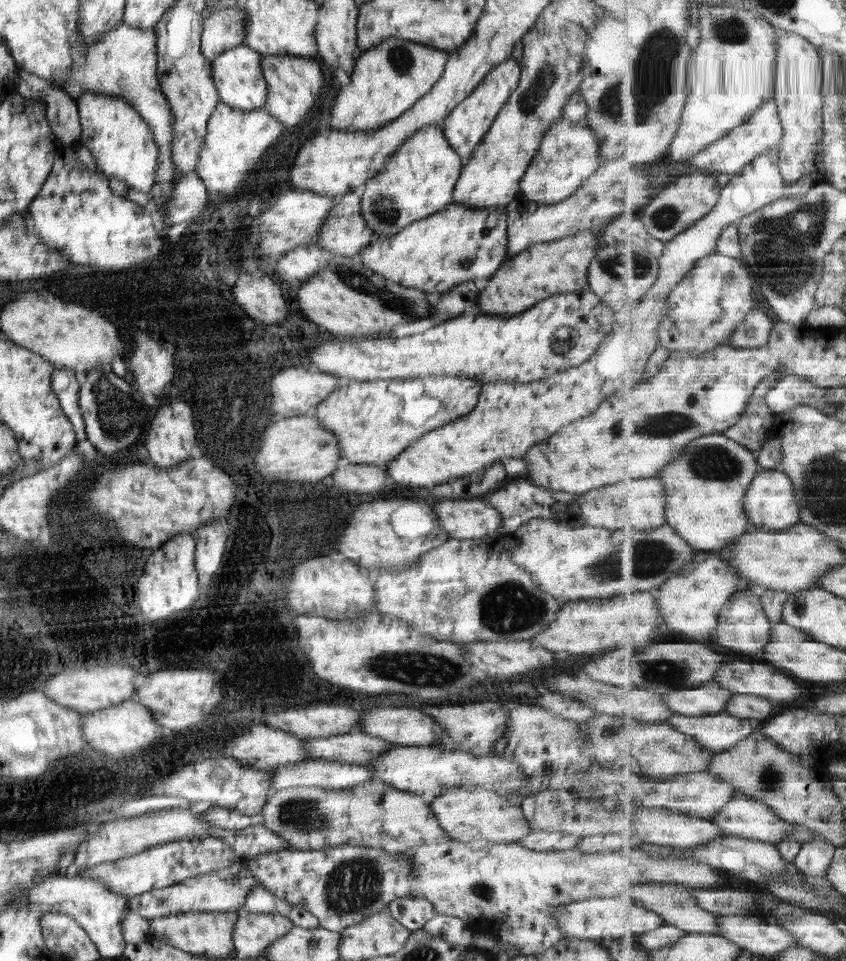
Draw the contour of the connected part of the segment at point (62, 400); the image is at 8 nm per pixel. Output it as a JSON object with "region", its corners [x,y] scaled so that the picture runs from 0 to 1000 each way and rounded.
{"region":[[[77,384],[78,391],[80,392],[82,399],[77,404],[72,404],[69,408],[64,408],[67,413],[67,419],[70,425],[76,429],[77,434],[84,441],[89,459],[97,459],[102,452],[99,451],[99,439],[96,433],[91,418],[91,409],[93,408],[93,396],[95,394],[89,390],[87,386]]]}

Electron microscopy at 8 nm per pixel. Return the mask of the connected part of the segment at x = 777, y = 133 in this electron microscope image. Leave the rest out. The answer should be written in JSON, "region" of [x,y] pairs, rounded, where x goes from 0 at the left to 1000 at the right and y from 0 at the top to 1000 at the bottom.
{"region":[[[914,102],[904,106],[892,120],[888,121],[885,127],[864,135],[864,138],[845,148],[840,153],[823,160],[812,166],[814,173],[820,177],[829,177],[840,181],[857,181],[861,183],[876,182],[883,172],[905,158],[914,157],[923,152],[927,146],[928,134],[924,129],[920,106]]]}

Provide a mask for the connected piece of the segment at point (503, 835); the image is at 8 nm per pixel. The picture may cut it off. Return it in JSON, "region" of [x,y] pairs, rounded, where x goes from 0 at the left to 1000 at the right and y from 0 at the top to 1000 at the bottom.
{"region":[[[534,820],[507,834],[509,845],[514,848],[519,860],[535,875],[552,876],[561,873],[578,876],[611,877],[623,870],[628,860],[617,848],[611,837],[604,837],[595,826],[586,823],[560,820]]]}

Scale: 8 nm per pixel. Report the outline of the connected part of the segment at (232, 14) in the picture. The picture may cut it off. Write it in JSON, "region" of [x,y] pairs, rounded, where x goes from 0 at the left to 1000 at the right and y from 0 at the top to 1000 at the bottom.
{"region":[[[259,7],[239,20],[238,56],[249,65],[265,52],[285,47],[291,15],[280,7]]]}

